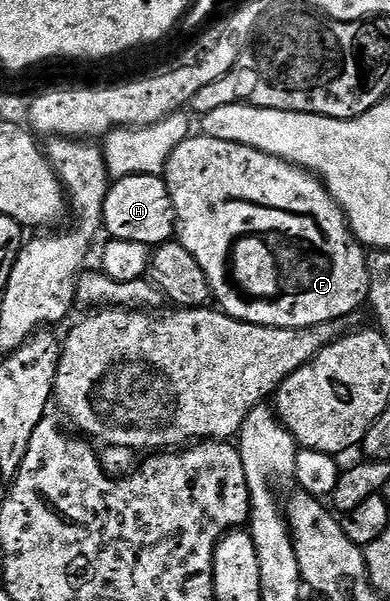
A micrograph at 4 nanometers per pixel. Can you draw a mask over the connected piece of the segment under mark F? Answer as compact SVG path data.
M190 134L172 150L170 157L167 158L164 179L174 207L177 239L186 247L188 254L192 254L196 262L200 262L200 270L204 270L208 278L216 304L218 300L217 307L233 320L269 328L314 328L318 324L327 324L329 320L350 316L367 303L370 295L370 266L367 249L359 244L354 233L350 231L350 223L346 221L341 206L334 201L330 191L314 173L307 172L297 164L290 164L287 160L281 160L268 155L267 152L261 152L243 144L201 134Z

